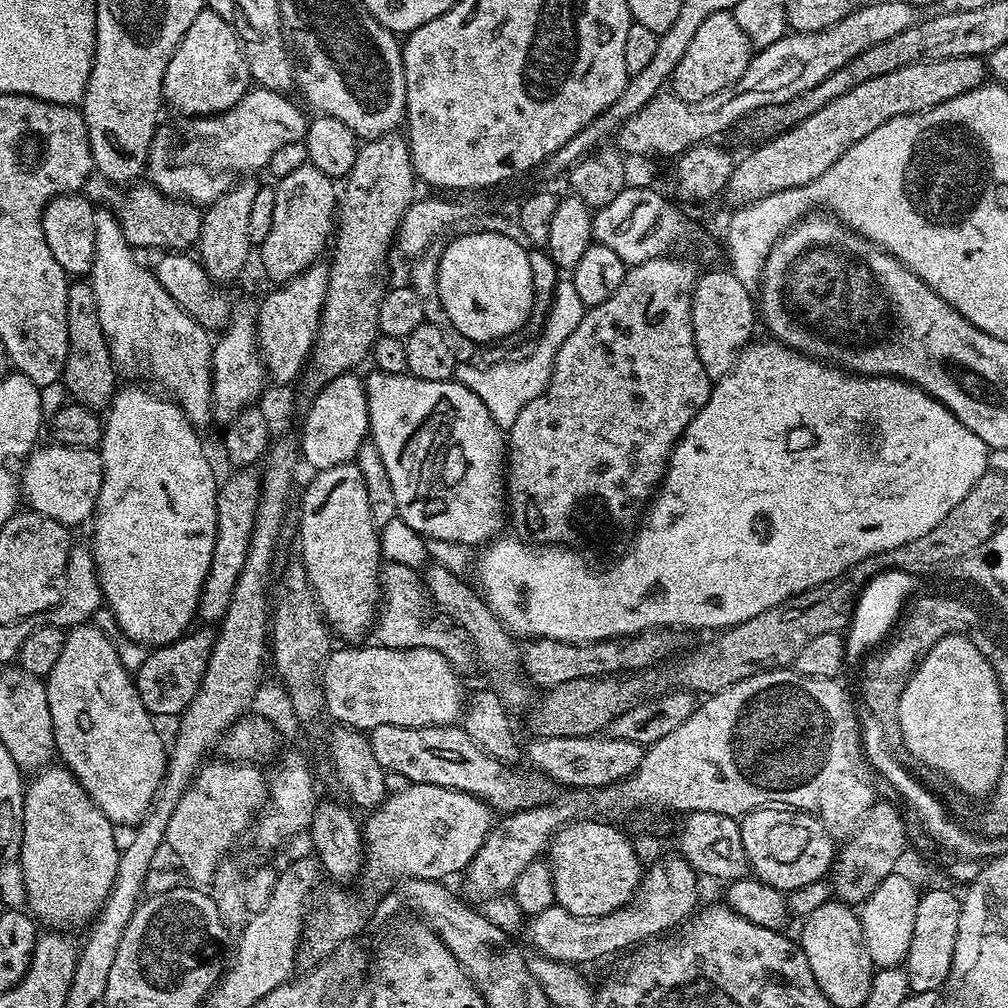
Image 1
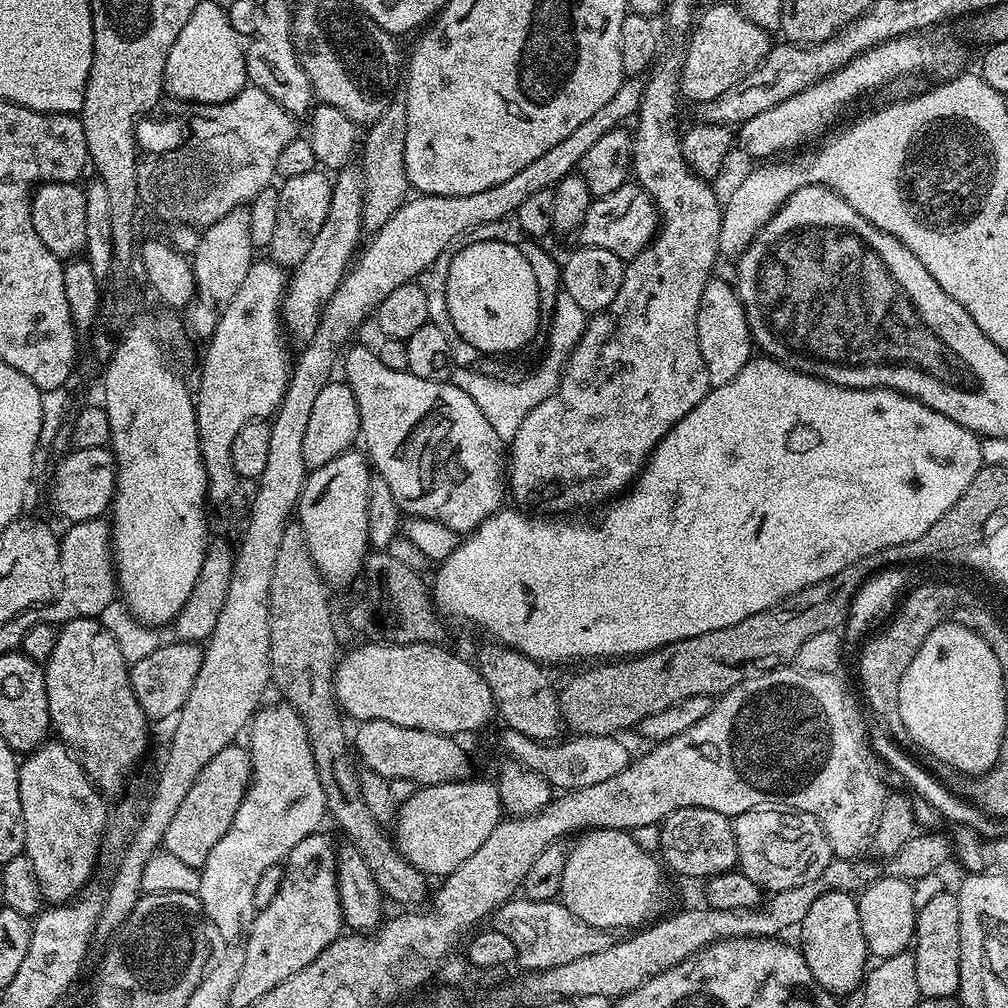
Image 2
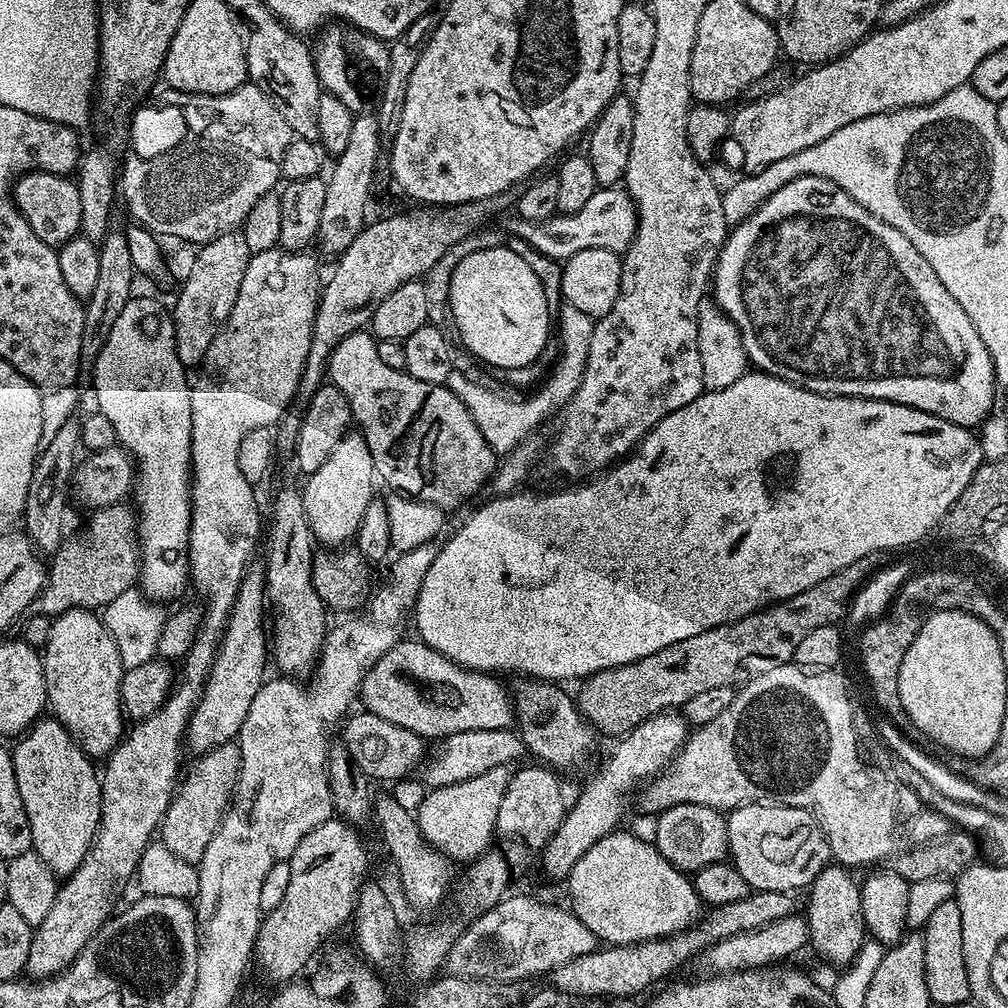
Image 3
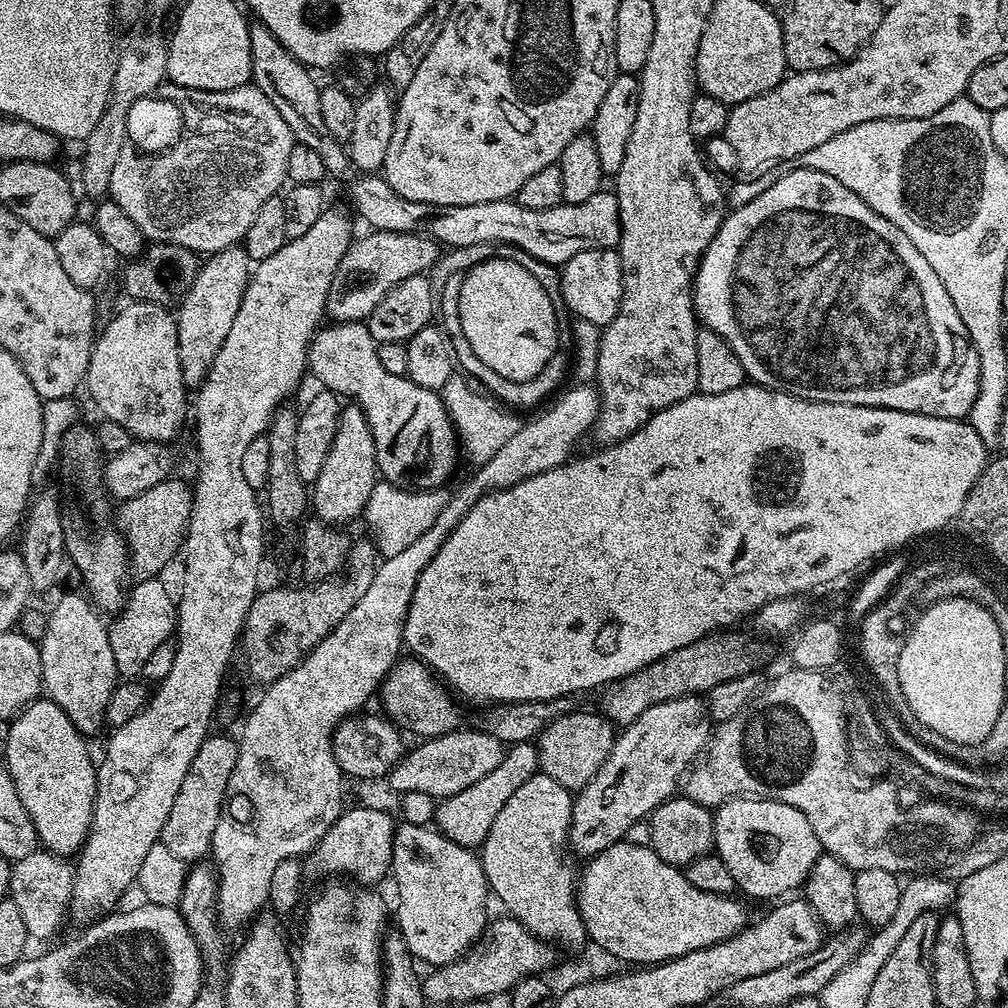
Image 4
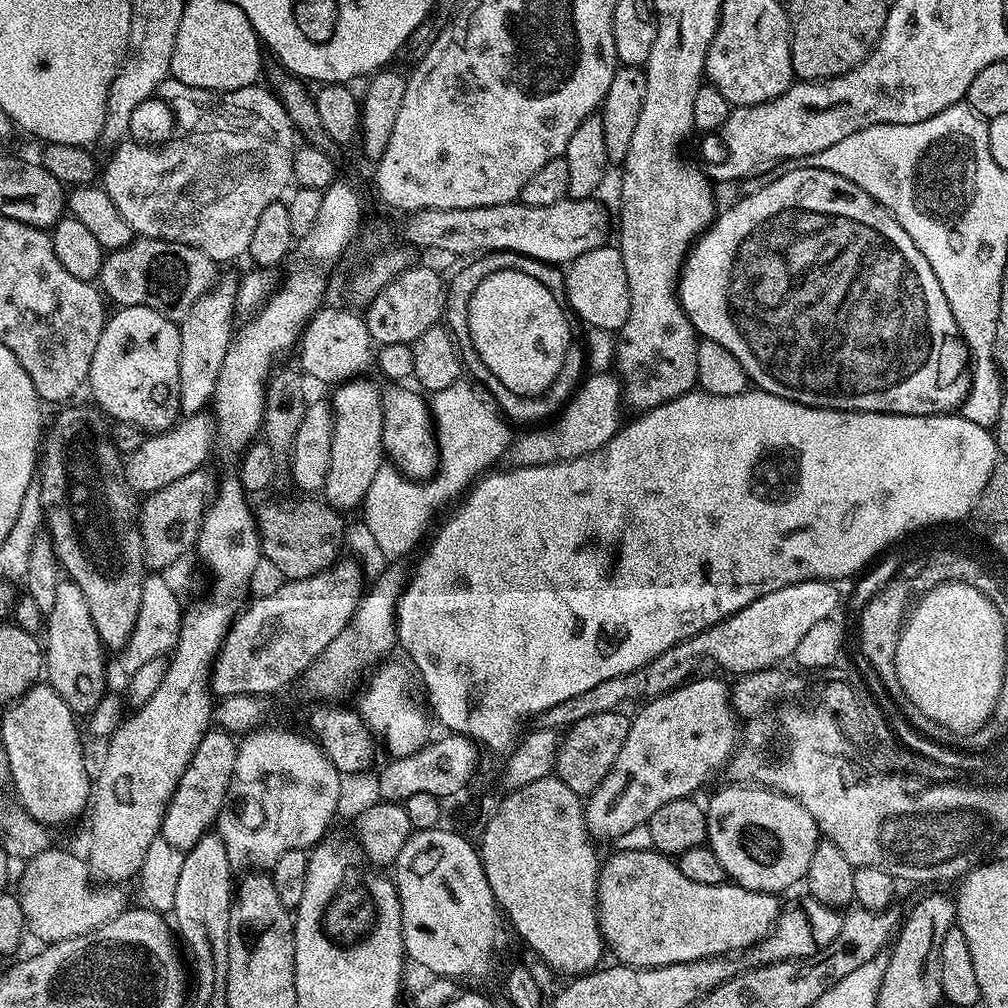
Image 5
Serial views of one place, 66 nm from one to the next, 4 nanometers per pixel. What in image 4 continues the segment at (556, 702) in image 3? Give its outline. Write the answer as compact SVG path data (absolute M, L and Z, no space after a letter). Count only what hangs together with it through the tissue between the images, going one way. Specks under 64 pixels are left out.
M599 711L567 712L565 716L550 721L538 737L539 771L558 782L562 788L582 789L590 782L590 778L594 778L594 774L598 774L602 762L606 762L617 735L612 721Z

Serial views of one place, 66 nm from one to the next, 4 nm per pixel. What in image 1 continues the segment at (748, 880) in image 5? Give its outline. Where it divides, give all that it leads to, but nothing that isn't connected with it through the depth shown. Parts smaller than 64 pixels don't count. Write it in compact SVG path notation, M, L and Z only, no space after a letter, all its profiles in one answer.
M784 806L757 808L740 820L742 846L746 846L746 858L751 875L785 894L798 890L798 886L810 886L810 882L824 880L829 875L834 859L834 841L824 825L811 812L797 812Z

